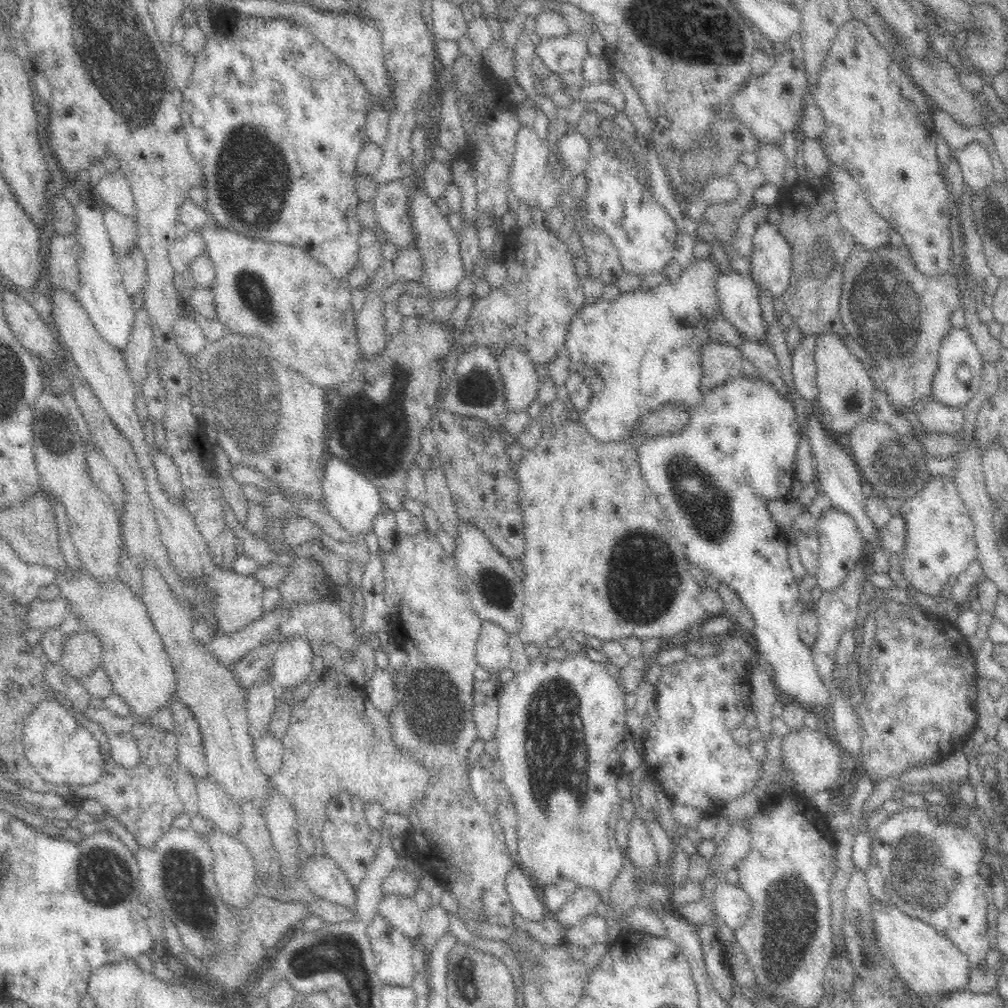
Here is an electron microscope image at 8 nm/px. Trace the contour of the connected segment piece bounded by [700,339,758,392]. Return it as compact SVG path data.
M711 339L702 344L700 366L700 386L704 392L731 379L732 376L758 376L757 370L742 356L737 347Z

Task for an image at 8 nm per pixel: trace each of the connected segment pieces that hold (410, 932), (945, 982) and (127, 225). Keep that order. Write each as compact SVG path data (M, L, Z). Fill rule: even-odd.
M392 895L380 902L378 913L404 936L415 940L421 924L422 909L414 896Z
M873 898L871 916L878 951L890 963L894 975L907 985L912 994L923 995L928 1001L966 989L971 964L946 935L904 913L888 900Z
M108 204L104 206L103 218L114 252L120 258L125 257L128 254L128 248L136 245L137 230L135 230L134 222L113 210Z

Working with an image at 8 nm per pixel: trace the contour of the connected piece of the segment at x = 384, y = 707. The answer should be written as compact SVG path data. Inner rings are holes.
M374 666L368 684L365 684L362 688L366 691L370 702L380 712L386 715L392 712L392 706L395 705L396 689L394 689L394 673L389 667L382 669Z

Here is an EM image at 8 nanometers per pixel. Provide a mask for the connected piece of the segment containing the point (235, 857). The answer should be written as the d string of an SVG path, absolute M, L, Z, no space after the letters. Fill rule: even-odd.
M214 828L208 836L208 842L212 848L212 864L214 864L216 886L218 886L218 892L226 904L242 910L256 896L254 859L246 850L246 845L238 840L237 835L224 834L218 830Z

